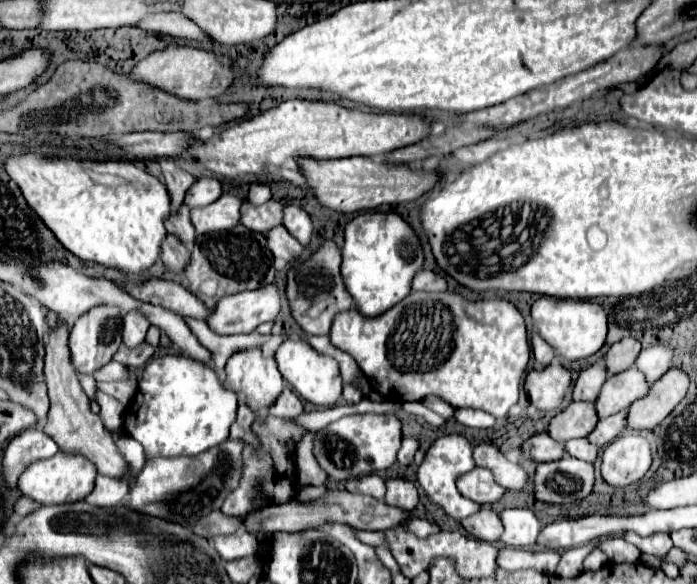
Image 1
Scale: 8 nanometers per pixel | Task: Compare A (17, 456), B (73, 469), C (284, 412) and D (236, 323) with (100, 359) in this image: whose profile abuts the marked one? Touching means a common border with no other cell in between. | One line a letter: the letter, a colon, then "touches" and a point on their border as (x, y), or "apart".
A: apart
B: apart
C: apart
D: apart

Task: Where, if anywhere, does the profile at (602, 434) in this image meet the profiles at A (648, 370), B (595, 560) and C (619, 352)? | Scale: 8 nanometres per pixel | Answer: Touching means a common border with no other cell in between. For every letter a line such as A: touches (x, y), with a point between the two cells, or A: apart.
A: apart
B: apart
C: apart

